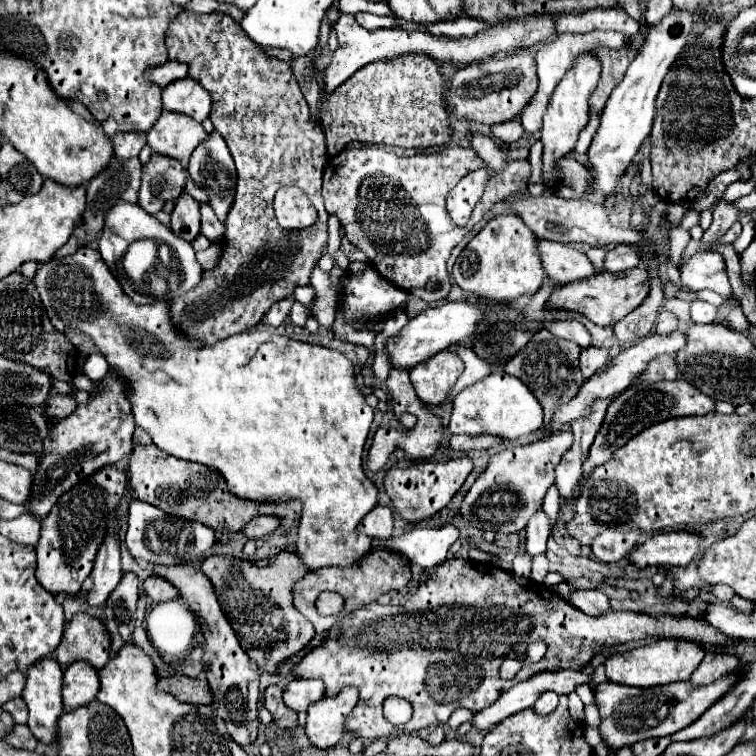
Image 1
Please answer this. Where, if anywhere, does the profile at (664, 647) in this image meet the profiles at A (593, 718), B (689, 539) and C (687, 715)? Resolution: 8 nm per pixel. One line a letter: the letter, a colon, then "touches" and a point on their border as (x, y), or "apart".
A: apart
B: apart
C: touches (647, 686)

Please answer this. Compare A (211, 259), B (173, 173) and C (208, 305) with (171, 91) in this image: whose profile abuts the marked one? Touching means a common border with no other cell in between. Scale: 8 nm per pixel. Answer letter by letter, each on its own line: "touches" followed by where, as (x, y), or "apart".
A: apart
B: apart
C: touches (204, 88)

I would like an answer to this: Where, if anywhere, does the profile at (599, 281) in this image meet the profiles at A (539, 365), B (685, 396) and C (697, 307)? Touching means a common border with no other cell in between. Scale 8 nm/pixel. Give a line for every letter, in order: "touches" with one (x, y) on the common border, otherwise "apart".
A: apart
B: apart
C: apart

